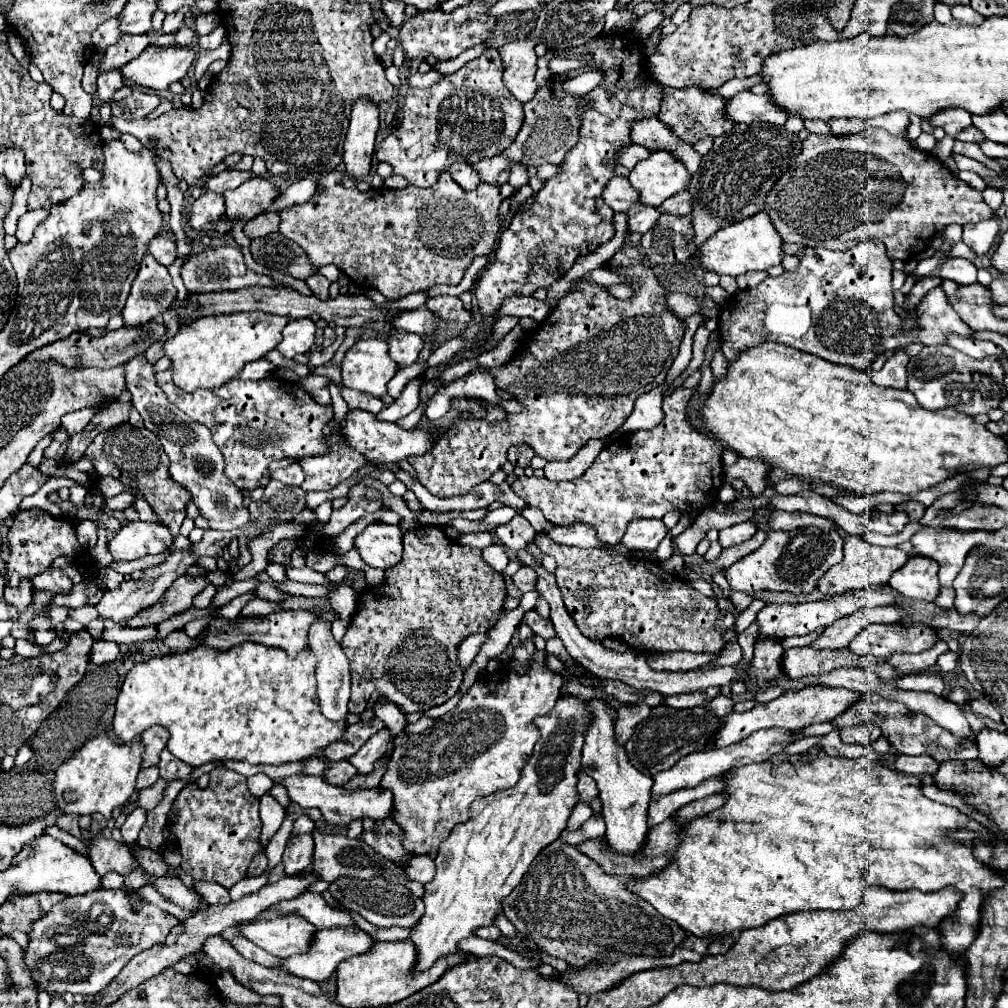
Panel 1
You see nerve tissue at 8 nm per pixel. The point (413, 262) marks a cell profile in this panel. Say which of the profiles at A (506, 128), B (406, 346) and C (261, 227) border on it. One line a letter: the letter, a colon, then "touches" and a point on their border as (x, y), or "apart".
A: touches (431, 185)
B: apart
C: touches (279, 219)

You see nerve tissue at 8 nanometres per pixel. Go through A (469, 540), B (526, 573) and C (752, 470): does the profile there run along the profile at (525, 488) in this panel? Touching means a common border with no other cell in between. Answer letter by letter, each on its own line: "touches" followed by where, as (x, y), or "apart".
A: apart
B: apart
C: touches (722, 473)

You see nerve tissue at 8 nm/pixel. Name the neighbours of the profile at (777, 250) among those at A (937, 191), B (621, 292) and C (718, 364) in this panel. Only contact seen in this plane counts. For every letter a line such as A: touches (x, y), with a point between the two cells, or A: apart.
A: touches (773, 225)
B: apart
C: apart

